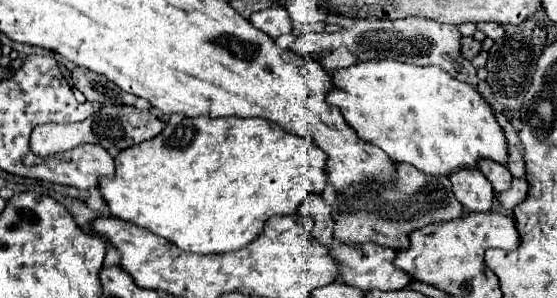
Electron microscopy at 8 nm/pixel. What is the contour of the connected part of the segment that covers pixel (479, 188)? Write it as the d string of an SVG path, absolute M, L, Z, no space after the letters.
M461 170L449 176L457 200L467 212L489 212L493 204L493 188L479 170Z

